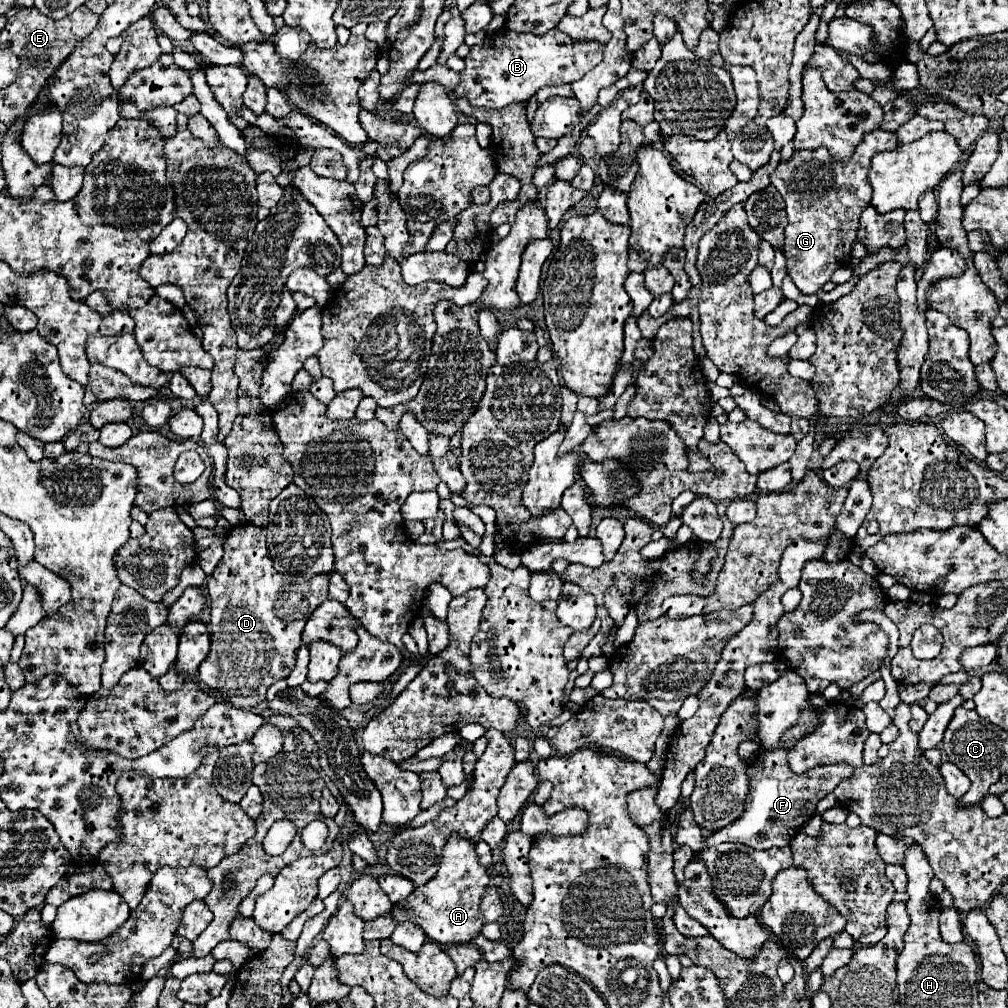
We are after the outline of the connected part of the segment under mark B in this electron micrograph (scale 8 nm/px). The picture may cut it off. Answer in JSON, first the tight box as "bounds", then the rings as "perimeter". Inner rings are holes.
{"bounds":[453,28,605,108],"perimeter":[[[501,28],[493,34],[487,34],[481,46],[471,48],[471,52],[465,58],[465,70],[461,72],[461,86],[457,86],[453,94],[465,96],[473,106],[485,108],[505,108],[511,102],[527,102],[543,86],[559,86],[581,80],[589,70],[593,70],[601,62],[603,50],[605,46],[601,42],[577,42],[567,34],[561,34],[557,28],[549,30],[545,36],[511,32],[507,28]]]}

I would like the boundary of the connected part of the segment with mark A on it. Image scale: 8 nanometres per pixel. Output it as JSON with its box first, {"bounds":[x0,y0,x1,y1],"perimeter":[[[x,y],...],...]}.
{"bounds":[393,838,489,944],"perimeter":[[[449,838],[449,842],[445,844],[445,850],[443,850],[443,860],[441,860],[441,866],[439,866],[439,872],[435,878],[431,878],[425,886],[421,888],[415,888],[403,902],[397,902],[393,906],[393,920],[397,922],[405,922],[405,920],[411,920],[413,924],[417,924],[419,928],[423,928],[423,932],[427,934],[429,940],[433,942],[441,942],[441,944],[467,944],[471,942],[473,938],[477,938],[481,934],[481,928],[487,924],[485,918],[481,916],[479,912],[479,904],[481,904],[481,898],[485,894],[485,888],[489,884],[489,876],[485,872],[485,868],[479,864],[477,860],[477,854],[475,854],[475,846],[471,842],[465,842],[463,838]]]}

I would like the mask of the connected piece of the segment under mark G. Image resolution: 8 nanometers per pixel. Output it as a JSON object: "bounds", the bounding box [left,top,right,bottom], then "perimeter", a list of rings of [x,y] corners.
{"bounds":[771,130,897,294],"perimeter":[[[873,130],[857,144],[849,160],[835,160],[825,146],[815,150],[793,152],[789,160],[779,162],[771,174],[771,184],[783,196],[789,224],[785,228],[783,254],[787,258],[787,276],[803,294],[813,294],[823,288],[837,268],[849,266],[851,246],[857,240],[857,226],[861,212],[869,206],[871,190],[867,172],[871,158],[877,152],[897,148],[893,132]]]}

